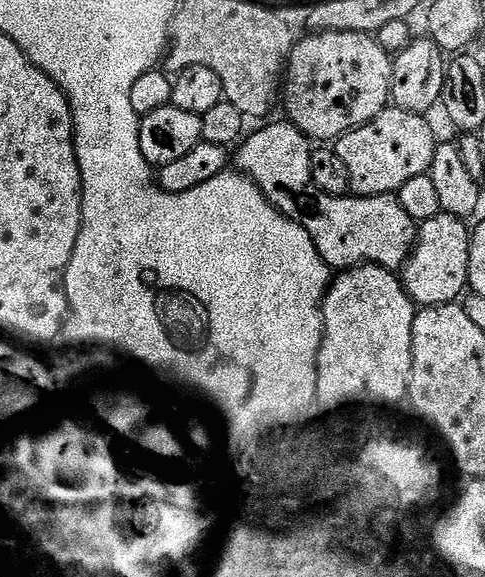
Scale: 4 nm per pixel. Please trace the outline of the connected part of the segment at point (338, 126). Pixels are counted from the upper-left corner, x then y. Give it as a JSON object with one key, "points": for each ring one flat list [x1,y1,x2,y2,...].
{"points":[[312,32,295,41,282,84,287,119,313,142,335,142,389,107,393,57,366,32]]}

